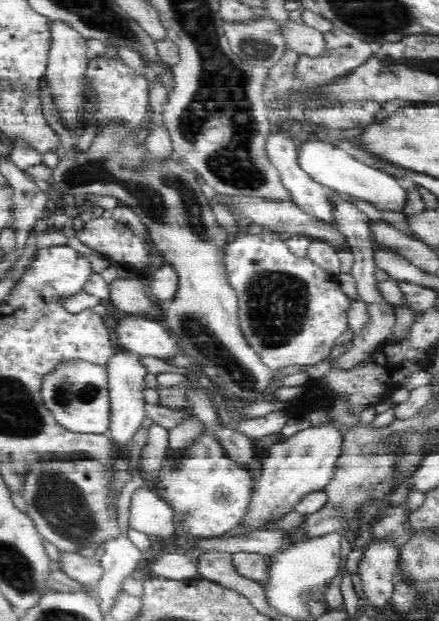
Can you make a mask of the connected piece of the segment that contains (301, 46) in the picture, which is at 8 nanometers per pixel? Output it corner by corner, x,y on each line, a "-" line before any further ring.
288,20
280,26
281,35
287,39
287,48
299,54
311,55
313,58
321,58
325,51
325,38
323,33
305,23

